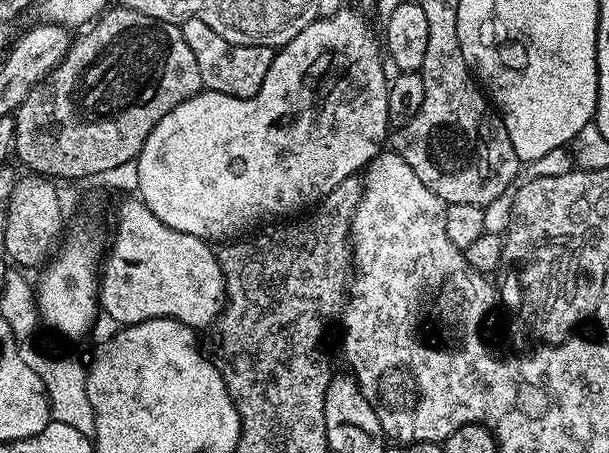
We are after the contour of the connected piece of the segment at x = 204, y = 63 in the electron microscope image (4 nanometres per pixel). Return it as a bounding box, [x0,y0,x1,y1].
[180,19,275,99]

